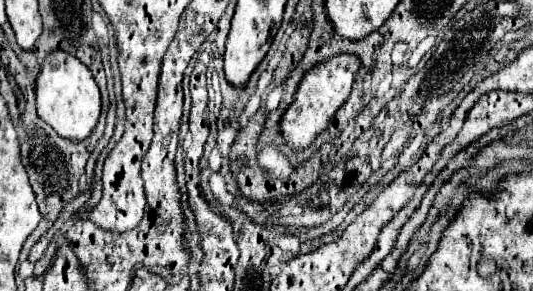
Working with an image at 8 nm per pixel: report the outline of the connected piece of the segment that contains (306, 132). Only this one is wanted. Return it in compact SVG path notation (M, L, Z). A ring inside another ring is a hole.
M340 54L340 56L328 58L326 62L320 62L310 72L306 72L304 80L300 82L300 86L294 94L294 102L290 104L290 108L286 110L286 114L280 122L282 134L292 148L308 146L316 138L316 134L328 126L330 118L334 118L336 110L350 96L350 88L352 88L354 76L358 72L358 66L360 66L360 60L356 56Z

